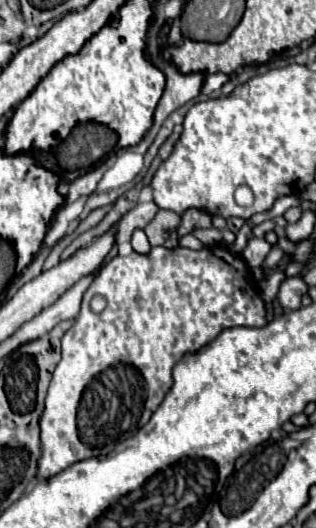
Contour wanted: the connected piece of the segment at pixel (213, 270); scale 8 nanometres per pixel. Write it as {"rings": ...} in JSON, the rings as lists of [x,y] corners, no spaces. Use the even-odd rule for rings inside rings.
{"rings":[[[208,245],[208,247],[202,247],[198,251],[192,251],[192,249],[186,249],[186,247],[176,247],[174,251],[166,249],[166,247],[152,247],[148,255],[140,255],[140,253],[132,251],[126,257],[116,255],[112,261],[102,265],[98,277],[94,279],[94,283],[90,285],[90,289],[86,291],[86,295],[82,299],[82,309],[80,309],[78,317],[74,319],[74,325],[62,337],[62,359],[56,365],[56,371],[52,375],[52,383],[50,383],[50,389],[48,389],[48,395],[46,395],[46,407],[44,407],[44,413],[42,413],[42,419],[40,419],[42,459],[38,461],[38,477],[46,479],[50,475],[56,475],[58,471],[66,469],[70,463],[76,463],[78,459],[88,459],[88,457],[94,457],[94,455],[108,455],[114,449],[114,445],[118,445],[118,443],[126,441],[130,435],[138,433],[150,421],[152,413],[158,409],[164,395],[172,387],[172,367],[184,357],[184,353],[202,349],[216,335],[220,335],[224,329],[238,327],[238,325],[264,327],[266,325],[266,305],[248,279],[248,267],[246,267],[244,257],[230,251],[224,245],[222,247],[220,245]],[[94,295],[102,295],[106,299],[106,309],[102,313],[94,313],[90,309],[90,301],[92,301]]]}

